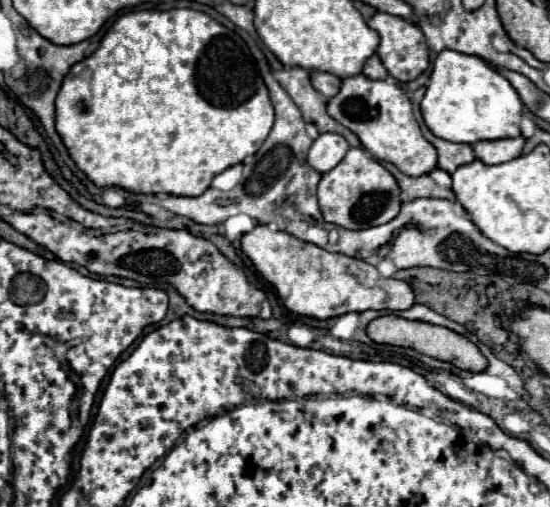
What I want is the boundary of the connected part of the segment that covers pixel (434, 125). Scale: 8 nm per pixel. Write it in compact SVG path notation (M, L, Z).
M443 50L433 64L429 86L421 102L421 114L427 128L437 138L475 144L479 140L521 136L519 126L523 102L509 80L483 58L455 50Z

